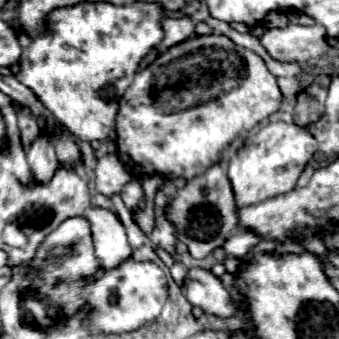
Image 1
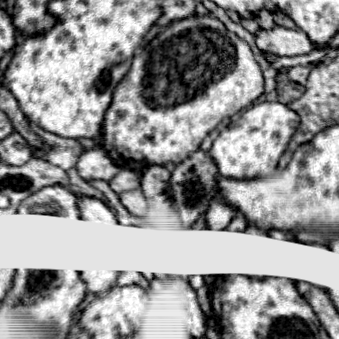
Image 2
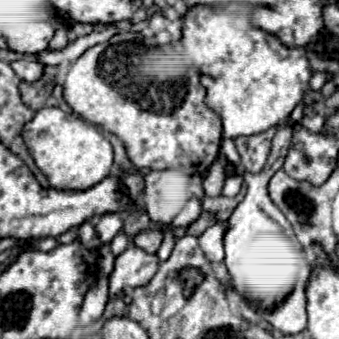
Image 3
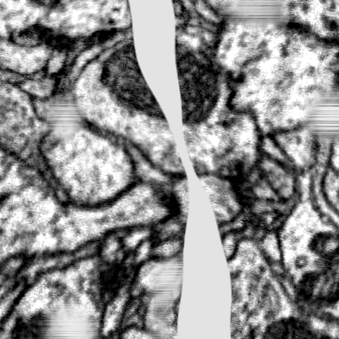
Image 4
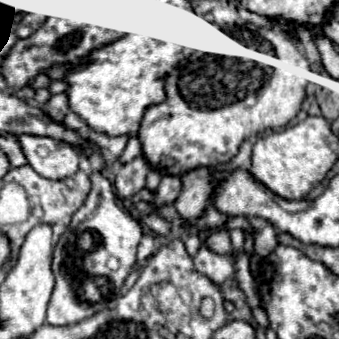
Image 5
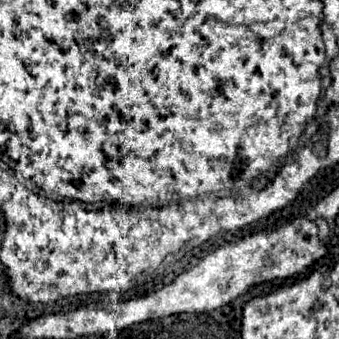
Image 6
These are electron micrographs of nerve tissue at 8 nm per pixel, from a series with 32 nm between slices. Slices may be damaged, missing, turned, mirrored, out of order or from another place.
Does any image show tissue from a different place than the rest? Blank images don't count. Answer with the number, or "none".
6

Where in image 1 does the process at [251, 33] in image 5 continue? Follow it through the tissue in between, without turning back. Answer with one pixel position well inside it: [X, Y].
[197, 94]

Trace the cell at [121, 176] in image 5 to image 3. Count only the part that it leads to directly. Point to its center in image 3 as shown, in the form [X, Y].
[232, 185]

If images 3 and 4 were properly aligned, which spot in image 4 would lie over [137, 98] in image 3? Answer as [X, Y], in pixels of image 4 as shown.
[146, 103]

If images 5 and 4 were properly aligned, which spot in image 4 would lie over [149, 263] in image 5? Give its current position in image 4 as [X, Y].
[266, 263]

